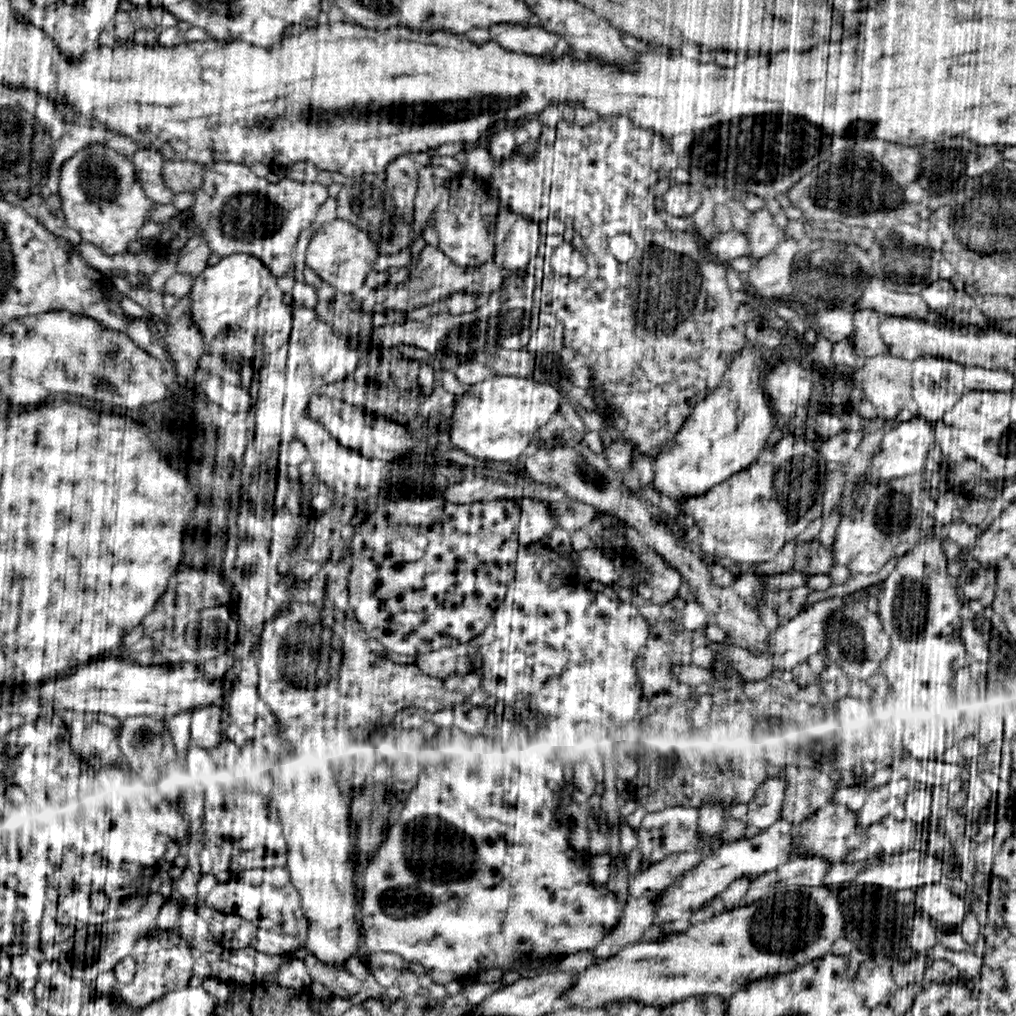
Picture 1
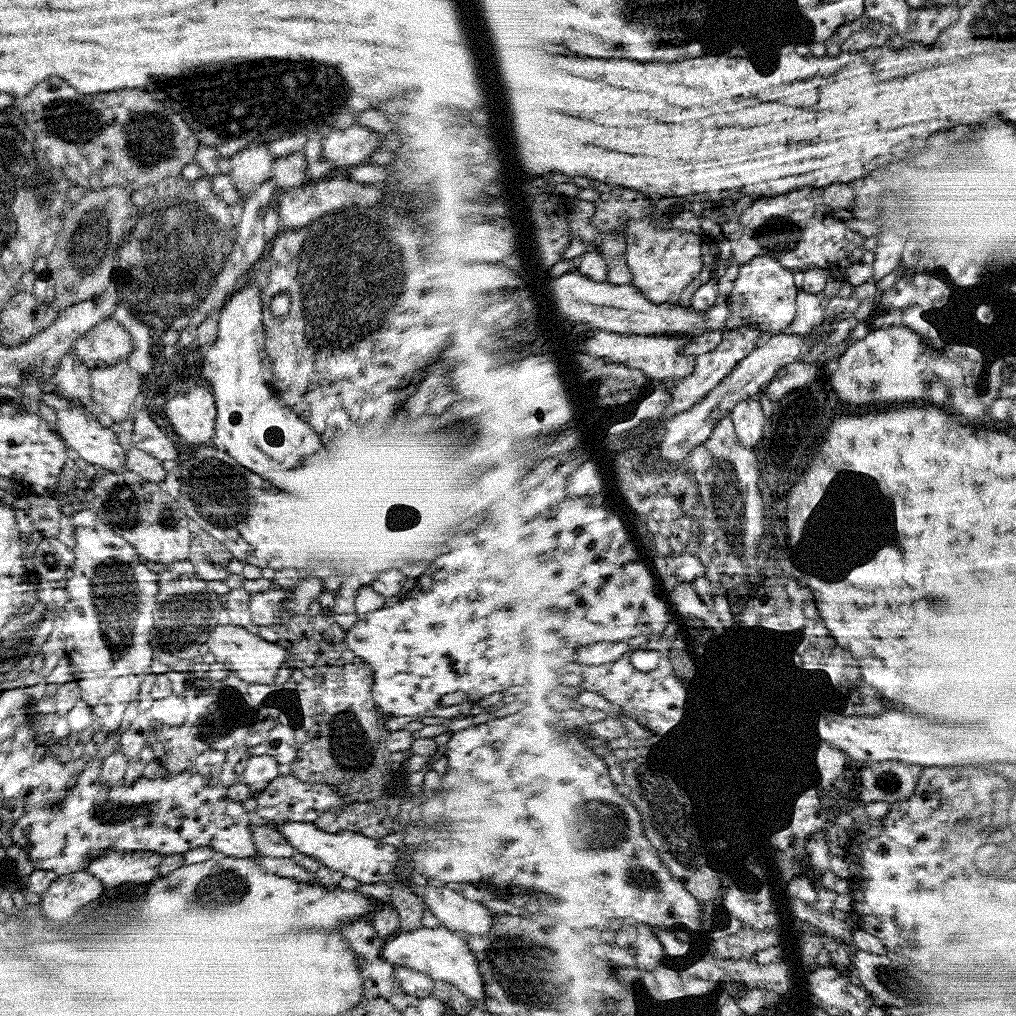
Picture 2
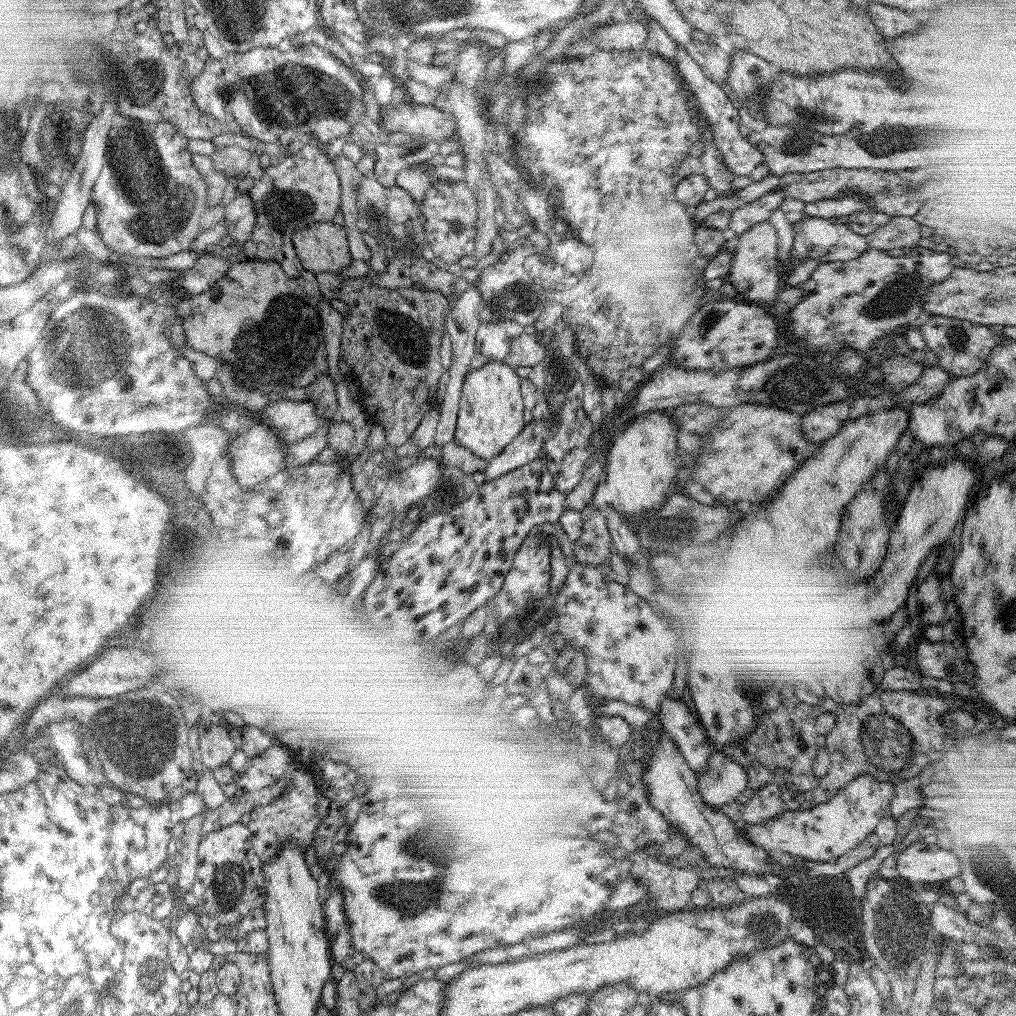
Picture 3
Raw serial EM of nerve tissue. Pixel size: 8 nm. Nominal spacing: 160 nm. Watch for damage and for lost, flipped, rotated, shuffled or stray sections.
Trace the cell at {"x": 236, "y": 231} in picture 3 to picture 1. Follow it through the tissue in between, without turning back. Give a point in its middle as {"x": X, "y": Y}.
{"x": 195, "y": 257}

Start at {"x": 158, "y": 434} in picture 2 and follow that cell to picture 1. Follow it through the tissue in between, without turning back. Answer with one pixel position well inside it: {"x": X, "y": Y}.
{"x": 840, "y": 448}

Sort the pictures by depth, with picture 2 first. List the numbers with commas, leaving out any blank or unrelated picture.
2, 1, 3

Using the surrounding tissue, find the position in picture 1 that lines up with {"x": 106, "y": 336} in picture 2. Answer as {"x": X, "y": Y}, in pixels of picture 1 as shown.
{"x": 890, "y": 326}

